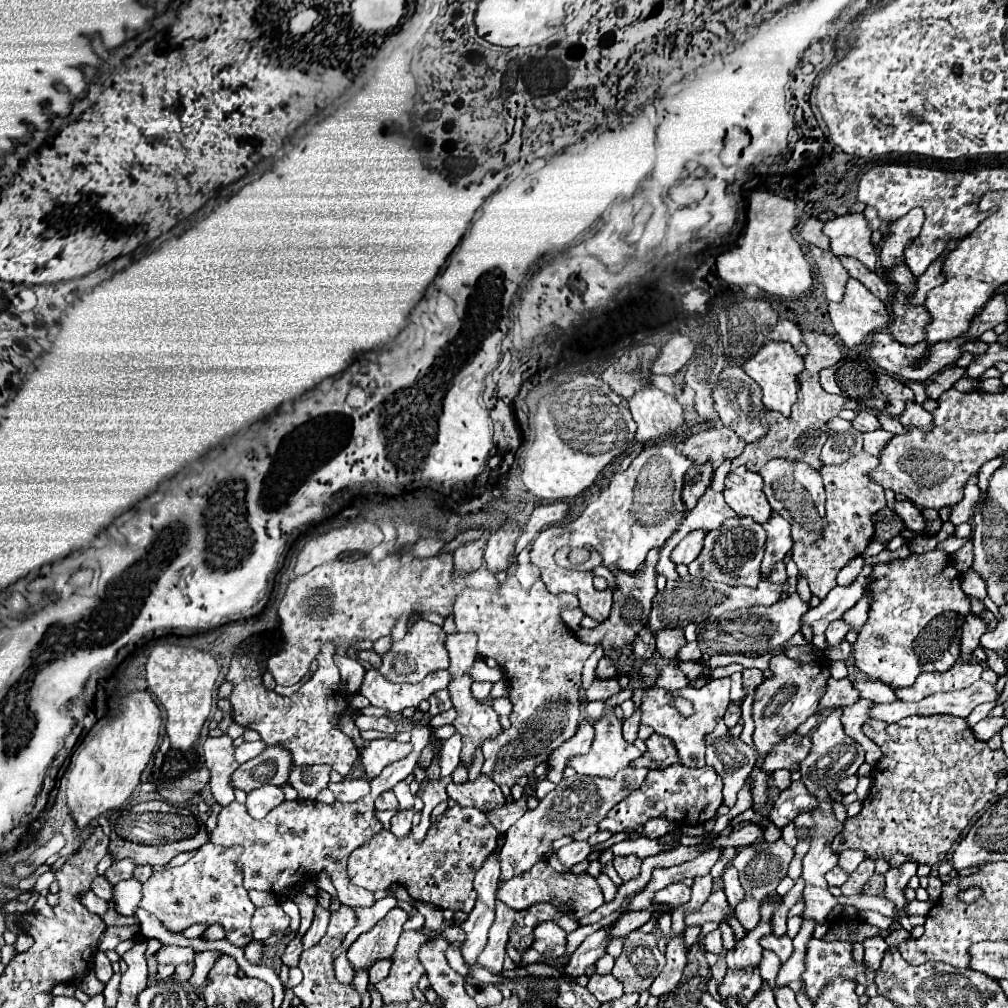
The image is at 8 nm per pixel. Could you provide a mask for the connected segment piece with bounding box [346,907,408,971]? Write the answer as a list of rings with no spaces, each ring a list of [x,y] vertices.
[[[394,907],[382,917],[370,931],[362,933],[348,949],[346,957],[354,971],[370,969],[376,961],[392,961],[396,941],[402,933],[402,925],[408,921],[408,913],[402,907]]]

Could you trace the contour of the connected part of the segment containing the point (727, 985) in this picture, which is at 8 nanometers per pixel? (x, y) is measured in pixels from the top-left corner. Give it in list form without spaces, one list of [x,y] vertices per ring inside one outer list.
[[[748,967],[742,971],[728,969],[724,981],[720,983],[720,995],[722,999],[726,999],[726,995],[738,995],[742,1005],[746,1005],[752,999],[752,995],[760,989],[760,985],[762,985],[762,977],[756,967]]]

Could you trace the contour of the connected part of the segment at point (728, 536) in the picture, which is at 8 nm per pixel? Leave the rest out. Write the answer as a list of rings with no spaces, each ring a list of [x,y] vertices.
[[[746,517],[728,519],[718,529],[706,533],[702,553],[688,565],[690,575],[696,579],[720,581],[726,585],[756,587],[760,581],[760,563],[764,557],[764,543],[766,543],[766,531],[762,529],[762,525]]]

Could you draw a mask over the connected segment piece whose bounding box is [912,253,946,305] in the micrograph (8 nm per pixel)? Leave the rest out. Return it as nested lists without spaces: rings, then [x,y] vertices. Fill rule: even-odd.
[[[942,253],[942,257],[938,257],[920,277],[918,277],[918,291],[912,297],[912,305],[922,305],[924,297],[930,289],[934,289],[936,285],[942,285],[944,275],[942,275],[942,259],[946,257],[946,253]]]

